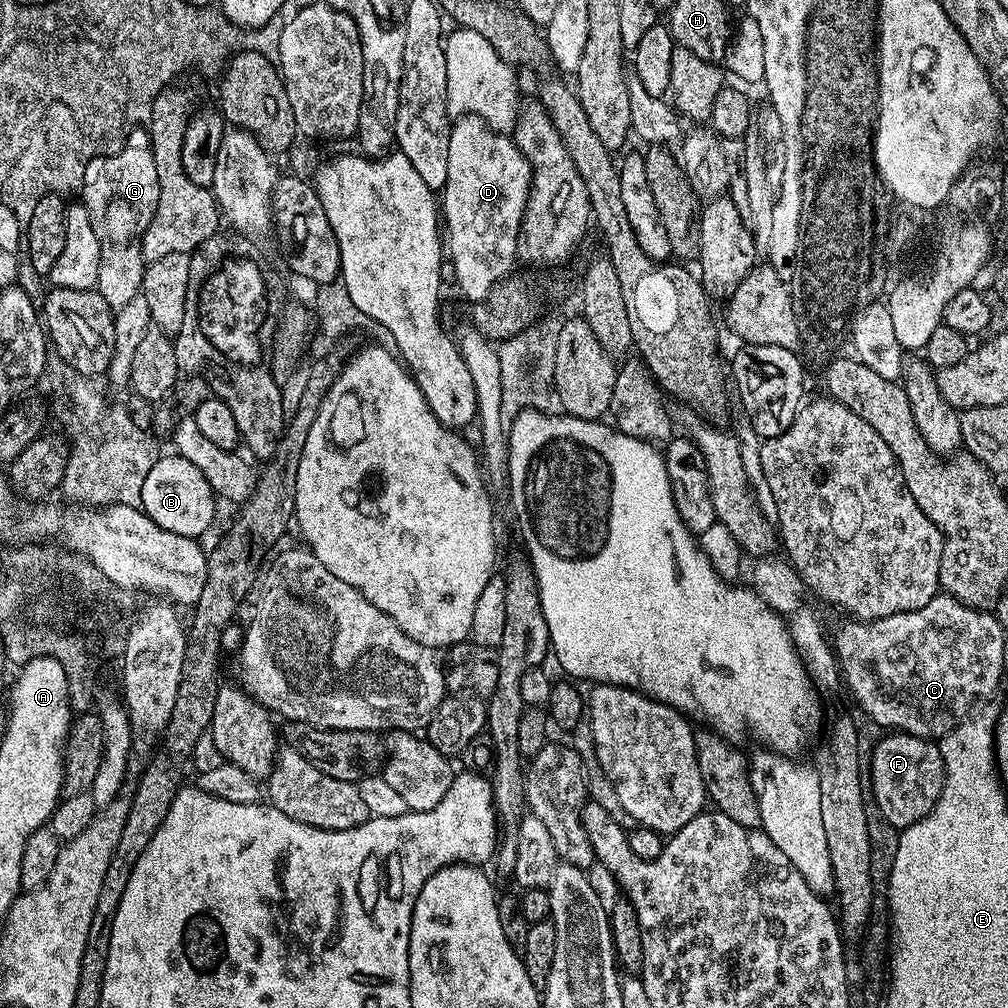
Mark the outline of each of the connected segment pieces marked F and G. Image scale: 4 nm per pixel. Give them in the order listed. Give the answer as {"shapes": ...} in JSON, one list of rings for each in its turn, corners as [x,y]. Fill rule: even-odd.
{"shapes":[[[[906,732],[884,734],[884,737],[876,744],[872,752],[872,788],[870,784],[870,796],[876,799],[876,808],[884,815],[884,820],[895,830],[903,830],[914,826],[938,802],[944,785],[944,759],[940,753],[939,743],[922,736],[909,736]]],[[[143,127],[132,129],[120,152],[88,161],[84,168],[82,195],[82,202],[90,214],[90,226],[94,226],[100,243],[95,291],[100,292],[115,310],[126,306],[130,298],[141,295],[146,261],[140,241],[152,224],[158,206],[158,170],[154,170],[150,136]]]]}

